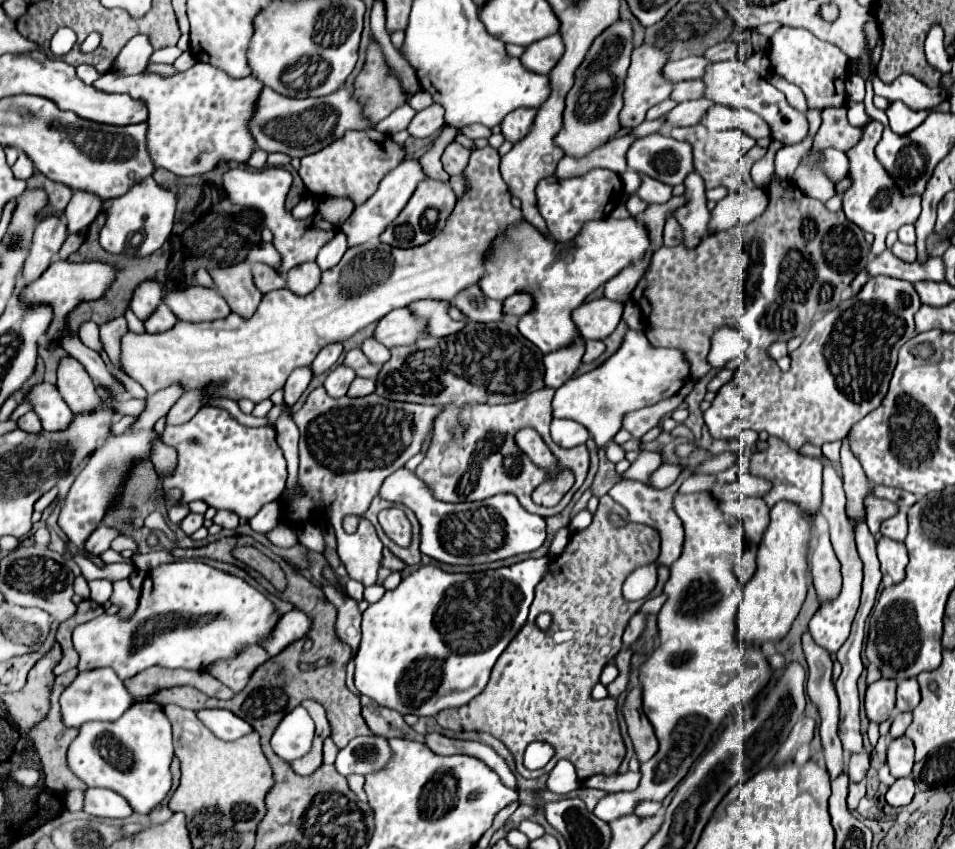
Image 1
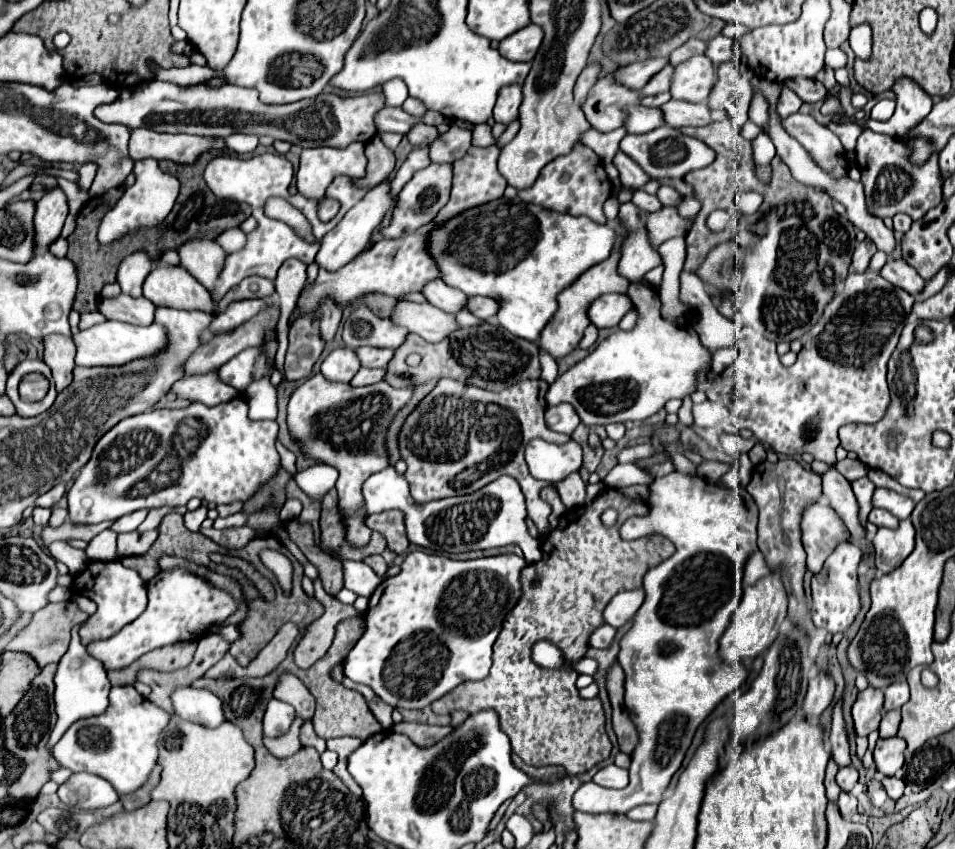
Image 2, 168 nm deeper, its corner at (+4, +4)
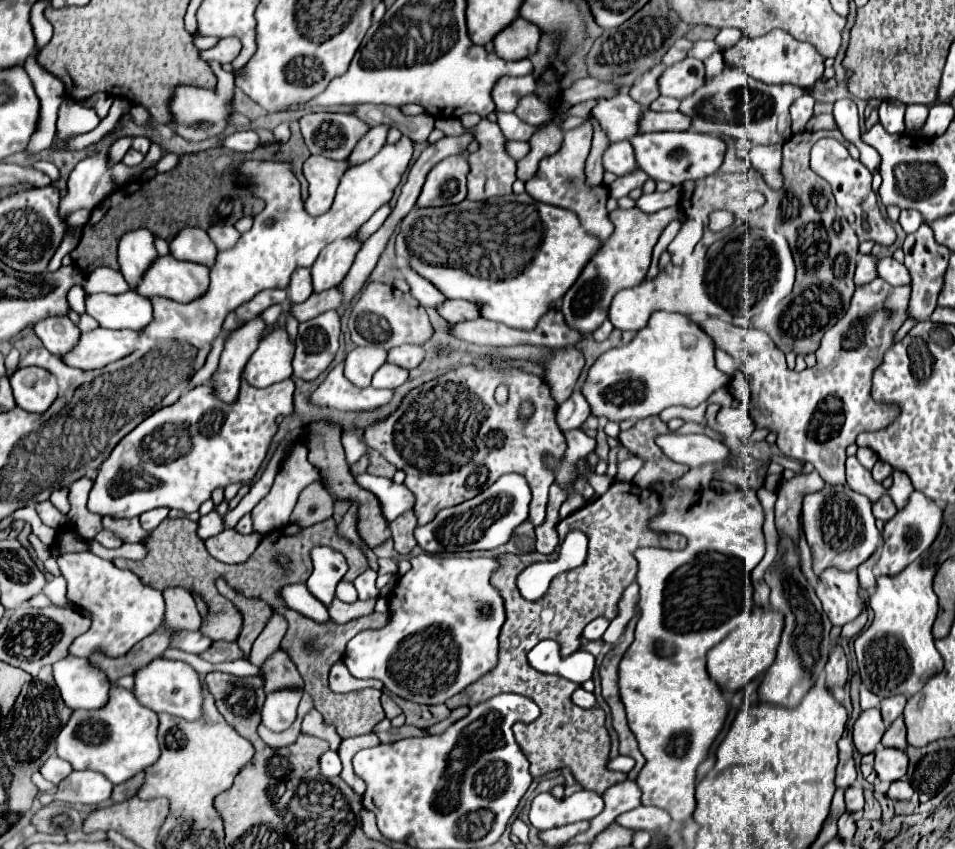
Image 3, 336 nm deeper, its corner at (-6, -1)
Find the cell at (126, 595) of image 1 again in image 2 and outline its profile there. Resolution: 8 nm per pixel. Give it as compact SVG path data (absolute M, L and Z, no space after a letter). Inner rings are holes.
M88 560L86 570L80 574L72 576L72 594L82 594L90 600L96 602L96 612L88 616L88 620L78 628L80 642L88 646L88 642L96 640L106 640L114 636L120 628L130 624L134 618L138 618L146 610L146 582L140 578L136 570L124 568L120 560L110 560L110 562L94 562Z

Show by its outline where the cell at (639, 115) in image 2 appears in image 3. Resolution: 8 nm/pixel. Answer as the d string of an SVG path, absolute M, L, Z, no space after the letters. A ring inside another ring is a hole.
M620 93L612 99L600 99L592 109L592 115L600 121L610 141L628 141L640 133L642 105L634 103L628 93Z

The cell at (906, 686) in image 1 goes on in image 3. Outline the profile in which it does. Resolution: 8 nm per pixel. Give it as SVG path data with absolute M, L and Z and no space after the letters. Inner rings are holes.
M894 695L894 697L882 699L880 711L882 711L882 717L884 717L886 727L888 727L896 717L902 715L902 711L904 711L904 707L906 707L906 701L908 701L908 699L906 699L904 695Z

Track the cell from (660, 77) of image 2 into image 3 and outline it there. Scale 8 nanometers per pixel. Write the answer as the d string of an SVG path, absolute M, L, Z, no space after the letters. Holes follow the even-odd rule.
M656 65L650 71L646 71L632 87L630 87L630 97L634 101L638 101L642 107L648 107L654 99L658 99L658 75L662 75L662 71L666 69L666 65Z

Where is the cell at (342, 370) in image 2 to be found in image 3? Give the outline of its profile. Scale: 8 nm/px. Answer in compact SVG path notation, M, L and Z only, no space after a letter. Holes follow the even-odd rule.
M356 347L346 355L344 375L356 387L370 385L372 375L384 365L386 351L380 347Z

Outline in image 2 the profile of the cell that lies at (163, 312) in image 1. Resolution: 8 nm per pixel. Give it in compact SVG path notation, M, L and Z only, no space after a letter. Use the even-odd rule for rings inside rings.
M120 292L114 298L98 298L98 312L106 320L120 320L136 326L148 326L154 322L154 304L148 298L132 298Z

